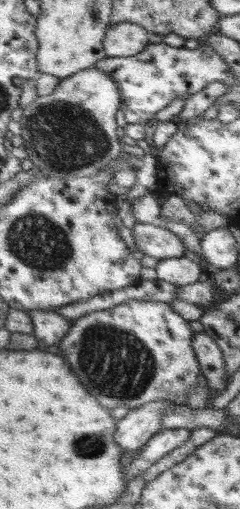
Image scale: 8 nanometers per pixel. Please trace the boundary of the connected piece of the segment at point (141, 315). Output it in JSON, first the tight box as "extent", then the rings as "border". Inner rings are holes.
{"extent":[60,299,214,409],"border":[[[130,299],[109,310],[97,310],[73,321],[71,330],[60,342],[61,355],[79,373],[81,383],[93,393],[101,405],[113,409],[139,408],[143,403],[169,400],[191,408],[207,408],[214,395],[208,380],[201,371],[192,347],[193,332],[186,321],[171,309],[169,302]]]}

